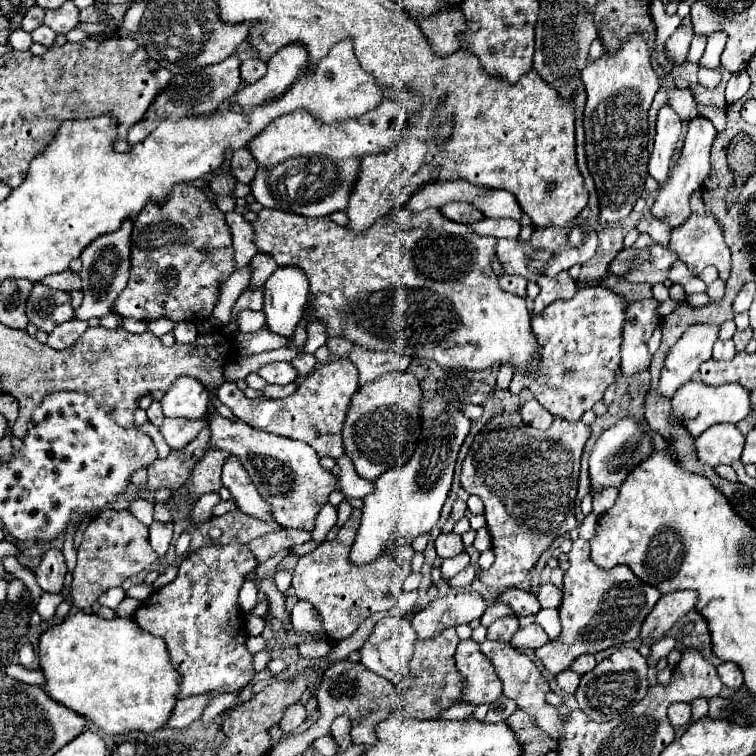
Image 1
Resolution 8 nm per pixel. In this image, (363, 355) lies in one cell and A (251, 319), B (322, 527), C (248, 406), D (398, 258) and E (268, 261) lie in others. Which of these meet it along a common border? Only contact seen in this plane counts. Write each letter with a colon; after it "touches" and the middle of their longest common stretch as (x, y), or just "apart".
A: apart
B: apart
C: touches (355, 368)
D: touches (382, 350)
E: apart

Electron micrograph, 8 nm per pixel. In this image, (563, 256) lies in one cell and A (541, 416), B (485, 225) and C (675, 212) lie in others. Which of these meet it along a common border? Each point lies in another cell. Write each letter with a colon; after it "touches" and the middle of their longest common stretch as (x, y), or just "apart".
A: apart
B: touches (506, 237)
C: apart

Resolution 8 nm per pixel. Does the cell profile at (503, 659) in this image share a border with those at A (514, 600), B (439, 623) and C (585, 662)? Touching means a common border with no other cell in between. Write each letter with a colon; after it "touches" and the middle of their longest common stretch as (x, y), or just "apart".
A: apart
B: apart
C: apart

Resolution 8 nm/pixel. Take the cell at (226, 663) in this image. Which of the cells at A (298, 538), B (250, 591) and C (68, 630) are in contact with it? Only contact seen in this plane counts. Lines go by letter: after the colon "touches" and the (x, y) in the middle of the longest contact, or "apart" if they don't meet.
A: touches (251, 555)
B: touches (237, 600)
C: touches (165, 648)

